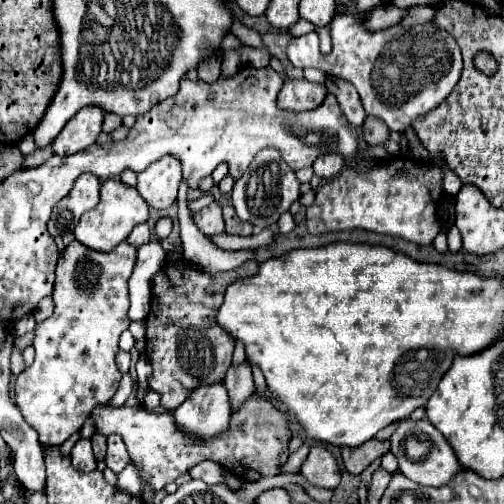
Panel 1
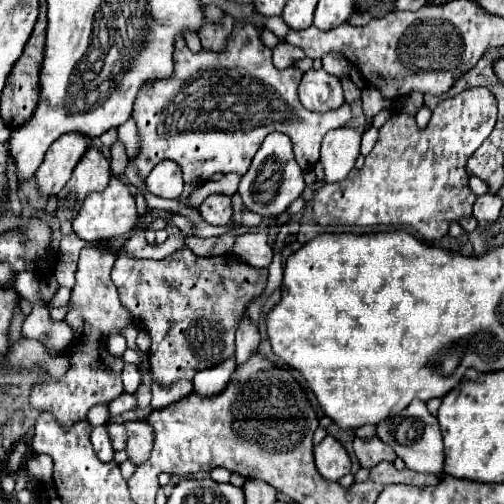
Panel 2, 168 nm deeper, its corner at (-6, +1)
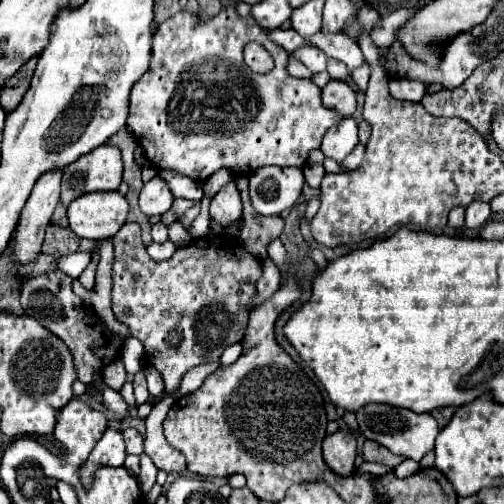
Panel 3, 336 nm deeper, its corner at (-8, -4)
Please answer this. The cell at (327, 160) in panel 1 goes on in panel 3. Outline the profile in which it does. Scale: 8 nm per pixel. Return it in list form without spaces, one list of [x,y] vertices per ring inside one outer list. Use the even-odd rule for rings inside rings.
[[[342,118],[336,126],[332,126],[322,140],[322,152],[324,156],[342,162],[352,148],[358,144],[358,128],[354,118]]]

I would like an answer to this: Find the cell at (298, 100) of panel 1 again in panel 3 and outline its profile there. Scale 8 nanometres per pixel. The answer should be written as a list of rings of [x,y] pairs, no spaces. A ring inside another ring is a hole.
[[[332,80],[322,88],[322,102],[342,116],[352,116],[356,110],[356,92],[346,82]]]

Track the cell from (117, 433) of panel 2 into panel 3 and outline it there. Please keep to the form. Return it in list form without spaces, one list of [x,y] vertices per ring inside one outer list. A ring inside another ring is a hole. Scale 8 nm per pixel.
[[[128,428],[122,434],[126,440],[126,452],[128,454],[142,454],[144,452],[144,436],[136,428]]]

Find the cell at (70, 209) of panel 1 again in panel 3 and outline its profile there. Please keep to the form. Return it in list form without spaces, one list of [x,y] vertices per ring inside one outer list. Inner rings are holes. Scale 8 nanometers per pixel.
[[[102,144],[64,168],[60,202],[68,206],[80,194],[98,190],[118,190],[122,174],[124,164],[120,150],[116,146]]]

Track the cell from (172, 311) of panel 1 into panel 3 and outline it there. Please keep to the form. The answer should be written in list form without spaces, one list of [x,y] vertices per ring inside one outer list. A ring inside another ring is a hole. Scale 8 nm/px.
[[[126,222],[118,234],[114,236],[114,262],[112,262],[112,312],[118,322],[126,324],[130,336],[138,338],[144,344],[146,364],[154,366],[166,384],[166,394],[176,394],[182,382],[182,376],[198,366],[212,360],[218,360],[226,348],[226,344],[242,342],[246,324],[248,324],[248,308],[252,306],[252,298],[256,294],[256,282],[260,278],[260,260],[254,258],[238,238],[230,238],[226,234],[216,234],[208,238],[208,242],[192,242],[174,252],[172,258],[164,262],[154,262],[146,248],[142,246],[140,226],[136,222]],[[170,330],[180,330],[182,344],[178,348],[170,348],[166,338]]]

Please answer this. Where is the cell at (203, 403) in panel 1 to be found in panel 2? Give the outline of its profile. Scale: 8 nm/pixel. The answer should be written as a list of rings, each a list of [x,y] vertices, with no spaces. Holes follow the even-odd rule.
[[[232,357],[230,361],[224,361],[222,365],[216,365],[212,369],[206,369],[206,371],[198,373],[192,381],[194,383],[194,393],[198,397],[204,397],[204,399],[220,395],[228,387],[234,371],[236,371],[236,365],[234,365],[234,357]]]

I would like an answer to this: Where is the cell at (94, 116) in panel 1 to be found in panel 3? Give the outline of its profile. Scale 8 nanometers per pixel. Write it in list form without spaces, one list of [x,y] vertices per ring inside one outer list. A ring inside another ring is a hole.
[[[52,170],[36,182],[16,224],[12,250],[12,260],[16,264],[28,264],[38,258],[44,242],[44,228],[60,202],[60,180],[62,170]]]

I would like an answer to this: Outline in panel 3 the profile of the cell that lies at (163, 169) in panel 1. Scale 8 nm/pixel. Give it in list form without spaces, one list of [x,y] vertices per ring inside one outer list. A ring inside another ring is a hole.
[[[154,176],[150,182],[146,182],[142,186],[142,192],[140,192],[140,210],[146,214],[146,216],[154,216],[154,214],[164,214],[174,202],[174,196],[168,188],[168,184]]]

